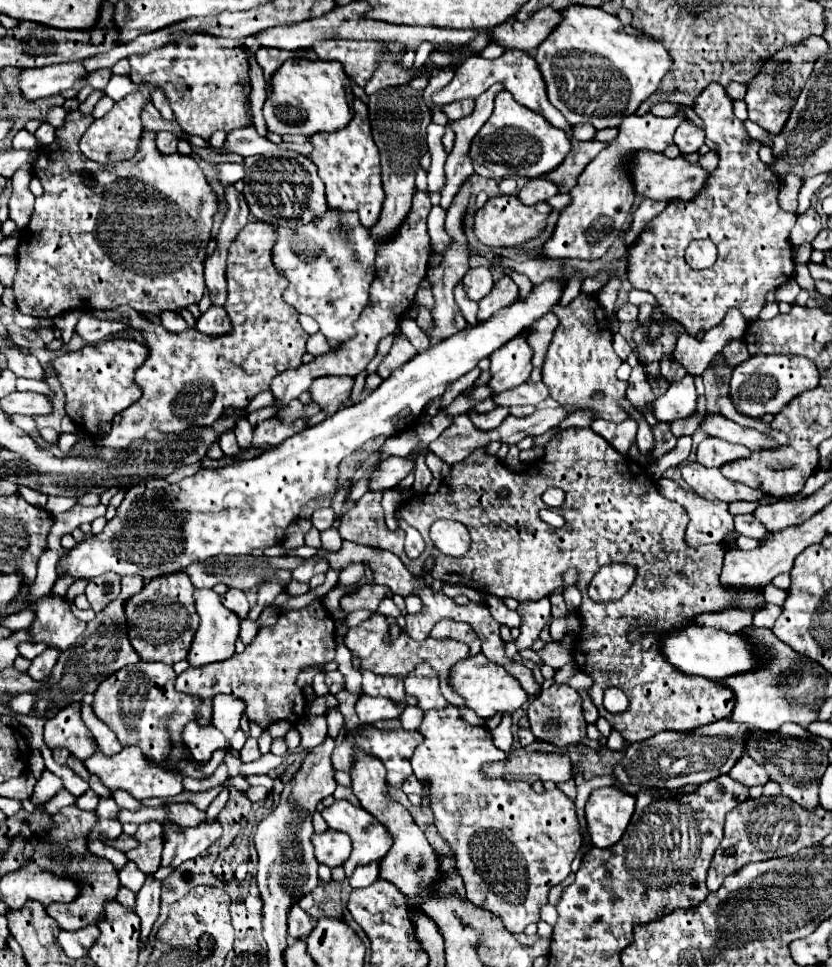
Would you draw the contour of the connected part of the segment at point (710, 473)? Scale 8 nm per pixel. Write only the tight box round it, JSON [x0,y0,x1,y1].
[681,463,765,503]

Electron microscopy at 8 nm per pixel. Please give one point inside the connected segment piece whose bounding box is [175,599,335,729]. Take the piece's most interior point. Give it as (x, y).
(265, 675)

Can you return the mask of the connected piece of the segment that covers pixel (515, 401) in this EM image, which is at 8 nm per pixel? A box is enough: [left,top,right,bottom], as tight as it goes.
[493,369,549,407]

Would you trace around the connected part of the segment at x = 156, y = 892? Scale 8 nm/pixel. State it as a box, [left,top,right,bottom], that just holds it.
[135,877,161,945]

